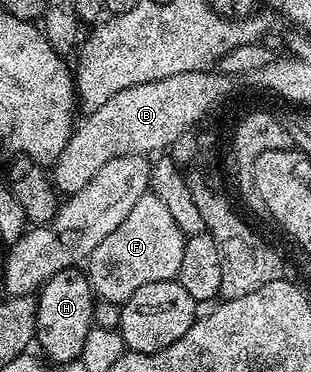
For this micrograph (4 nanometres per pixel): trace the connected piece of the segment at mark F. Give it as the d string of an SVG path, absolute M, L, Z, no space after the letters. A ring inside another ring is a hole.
M149 191L140 195L124 223L120 223L112 235L107 235L85 262L84 272L90 278L95 298L102 300L103 297L118 307L148 283L175 280L180 271L180 259L184 259L186 238L163 201Z

